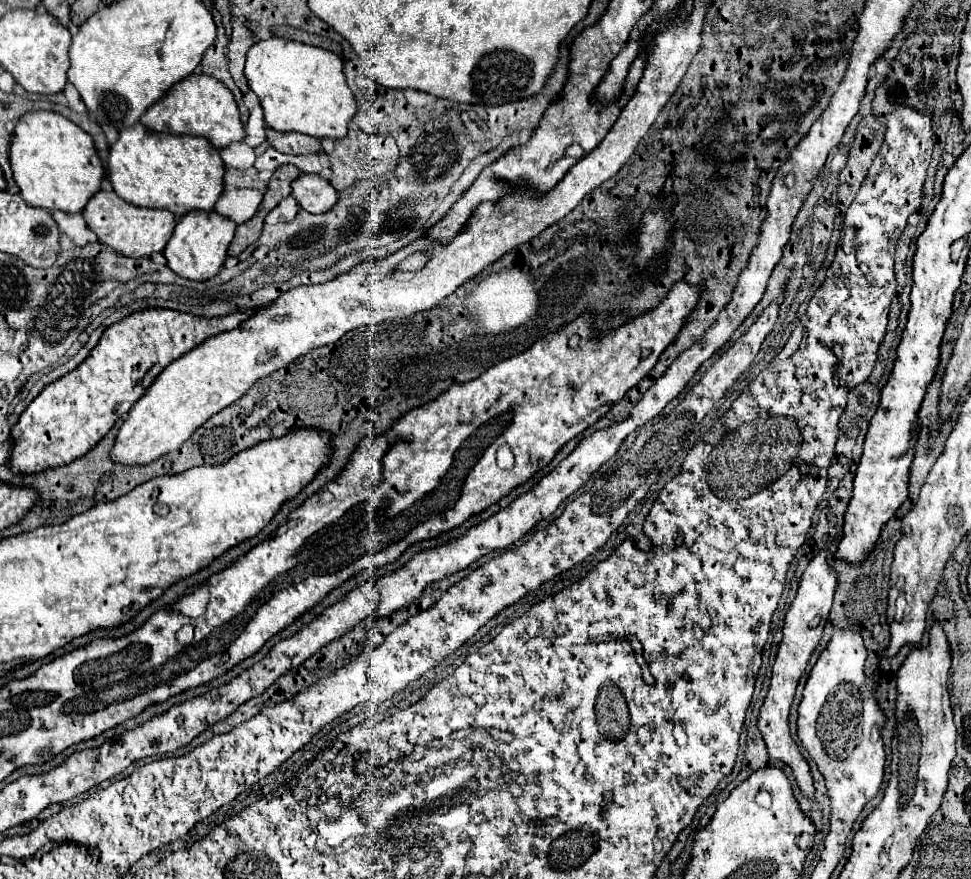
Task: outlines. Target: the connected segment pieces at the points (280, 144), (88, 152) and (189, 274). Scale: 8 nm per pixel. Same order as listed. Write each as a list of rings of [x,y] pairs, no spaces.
[[[271,127],[265,129],[265,135],[267,135],[267,141],[281,153],[293,153],[293,155],[307,155],[307,153],[317,153],[321,151],[321,141],[317,137],[309,137],[309,135],[303,135],[303,133],[295,133],[295,131],[289,131],[289,133],[281,133],[281,131],[275,131]]]
[[[29,111],[19,119],[19,123],[15,125],[13,137],[11,137],[9,161],[11,161],[13,179],[19,187],[21,197],[29,205],[43,207],[49,211],[61,209],[67,213],[81,213],[85,203],[101,189],[101,179],[105,177],[103,163],[97,157],[97,151],[93,147],[89,133],[85,133],[79,125],[75,125],[73,121],[69,121],[63,115],[57,115],[53,111]]]
[[[189,211],[185,217],[181,217],[175,225],[175,231],[163,249],[163,255],[167,259],[167,265],[181,277],[195,279],[195,281],[205,281],[217,275],[221,269],[225,257],[227,257],[227,247],[233,239],[235,233],[235,223],[217,211]]]

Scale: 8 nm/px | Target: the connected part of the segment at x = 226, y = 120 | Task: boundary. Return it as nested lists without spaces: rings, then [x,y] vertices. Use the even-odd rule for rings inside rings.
[[[191,75],[181,83],[177,83],[173,89],[167,91],[165,97],[161,97],[155,105],[151,105],[143,113],[141,123],[153,131],[201,135],[215,149],[223,149],[231,143],[245,141],[247,135],[233,93],[225,85],[221,85],[221,81],[209,75]]]

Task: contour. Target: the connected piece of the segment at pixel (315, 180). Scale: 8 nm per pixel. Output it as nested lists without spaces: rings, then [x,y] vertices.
[[[301,173],[291,183],[291,195],[297,199],[301,209],[309,213],[325,213],[337,203],[337,191],[327,179],[313,173]]]

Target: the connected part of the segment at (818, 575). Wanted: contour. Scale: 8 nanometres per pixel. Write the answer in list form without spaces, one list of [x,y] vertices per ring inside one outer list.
[[[821,549],[809,563],[809,567],[805,569],[801,581],[799,581],[799,589],[797,589],[797,597],[791,603],[791,609],[787,611],[785,617],[785,625],[783,625],[783,639],[779,643],[777,649],[777,657],[775,657],[775,665],[773,665],[773,677],[771,677],[771,687],[769,693],[765,697],[765,703],[761,707],[759,713],[759,731],[767,743],[767,751],[773,759],[781,759],[783,763],[787,763],[793,769],[793,775],[801,787],[801,791],[811,797],[813,795],[813,777],[811,777],[811,769],[809,763],[805,761],[805,757],[801,755],[797,743],[791,737],[789,731],[789,707],[793,703],[795,697],[795,689],[797,683],[807,667],[807,661],[811,657],[811,653],[815,651],[817,643],[821,641],[823,635],[823,627],[827,623],[829,611],[831,611],[831,603],[833,603],[833,593],[837,587],[837,571],[833,567],[829,567],[827,563],[827,551]]]

